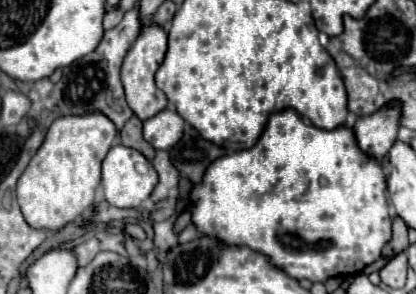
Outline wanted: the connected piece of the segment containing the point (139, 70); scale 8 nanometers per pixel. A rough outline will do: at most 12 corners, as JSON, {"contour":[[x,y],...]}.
{"contour":[[148,23],[122,61],[126,101],[142,121],[162,111],[154,83],[168,33]]}

